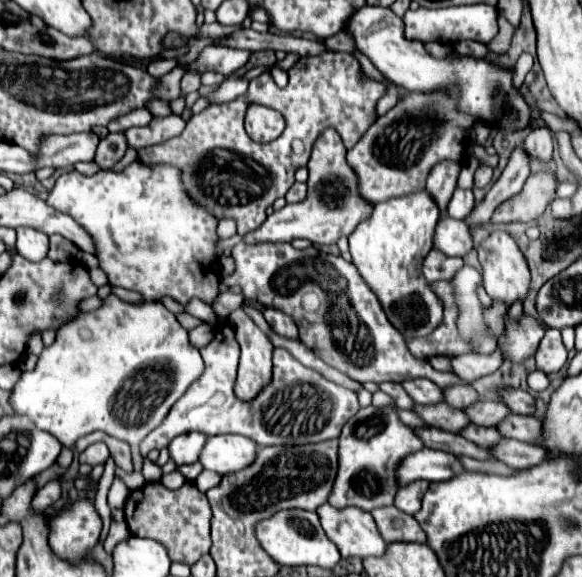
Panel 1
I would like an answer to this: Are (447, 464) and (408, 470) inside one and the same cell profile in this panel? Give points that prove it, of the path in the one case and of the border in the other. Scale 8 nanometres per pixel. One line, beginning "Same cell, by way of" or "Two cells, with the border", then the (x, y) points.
Same cell, by way of (435, 460)

